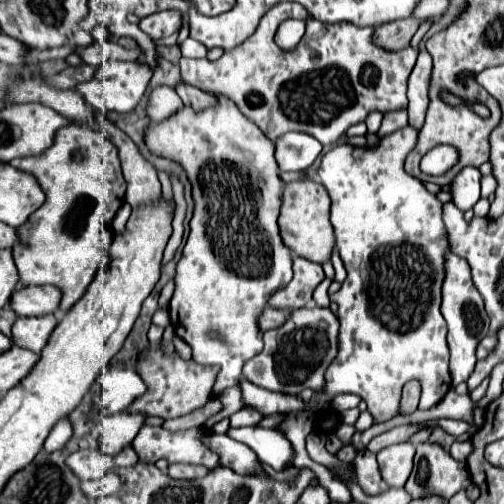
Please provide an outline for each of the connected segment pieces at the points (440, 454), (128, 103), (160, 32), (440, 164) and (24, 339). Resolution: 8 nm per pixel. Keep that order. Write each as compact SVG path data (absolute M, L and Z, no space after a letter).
M419 443L415 453L415 467L407 481L407 491L413 499L425 495L453 497L471 483L467 463L455 461L439 443Z
M109 61L107 65L97 69L97 73L91 81L79 83L75 89L85 97L85 101L89 105L93 105L99 111L129 113L139 105L141 97L145 95L151 75L153 75L153 71L149 65L141 65L137 61Z
M159 11L159 13L153 13L149 17L143 17L139 27L153 39L161 39L161 37L169 37L173 35L175 31L179 31L181 27L181 13L179 11Z
M439 145L422 157L420 169L427 175L443 175L455 167L455 163L459 163L459 151L455 151L455 147Z
M43 315L43 317L19 317L13 325L13 343L35 353L41 353L51 337L51 331L57 325L57 315Z

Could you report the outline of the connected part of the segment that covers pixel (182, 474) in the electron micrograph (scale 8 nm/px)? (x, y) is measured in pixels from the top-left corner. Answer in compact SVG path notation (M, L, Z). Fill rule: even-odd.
M169 465L169 475L173 479L201 479L207 471L209 469L203 465Z

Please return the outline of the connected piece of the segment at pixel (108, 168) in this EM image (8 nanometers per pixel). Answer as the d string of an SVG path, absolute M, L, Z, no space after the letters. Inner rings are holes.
M67 125L55 133L55 143L47 151L35 157L13 159L11 165L15 169L35 175L39 179L41 189L47 195L45 203L29 217L29 221L23 227L19 227L19 245L13 249L13 257L19 269L21 283L23 285L57 285L63 291L59 313L65 313L87 291L87 287L91 285L91 279L95 279L95 271L101 265L109 263L107 247L111 247L113 235L105 223L113 219L115 211L123 205L123 195L125 195L125 181L123 181L119 159L117 159L117 149L99 131L93 131L89 127L79 127L79 125ZM73 151L81 151L83 159L75 161Z

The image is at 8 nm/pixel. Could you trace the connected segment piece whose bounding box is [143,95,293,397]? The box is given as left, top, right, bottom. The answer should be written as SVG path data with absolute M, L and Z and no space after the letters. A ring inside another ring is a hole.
M223 95L213 97L217 99L217 105L207 107L201 113L195 113L185 105L165 121L151 123L145 129L143 139L151 153L179 163L191 183L195 207L189 221L189 239L177 263L175 293L169 303L169 315L175 335L191 345L193 361L219 367L213 385L213 395L219 397L227 387L239 385L243 363L263 349L263 333L259 331L257 321L271 295L293 279L293 251L283 243L277 225L285 183L281 181L279 165L275 163L275 143L267 139L267 135L263 135L263 131L259 131L259 127L235 107L235 103L223 99ZM209 331L219 331L221 339L209 337Z

